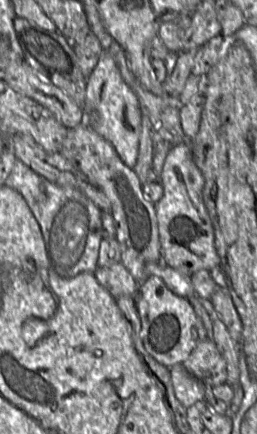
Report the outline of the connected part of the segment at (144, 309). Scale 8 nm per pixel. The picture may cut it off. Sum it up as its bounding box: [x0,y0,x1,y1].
[134,275,206,368]

